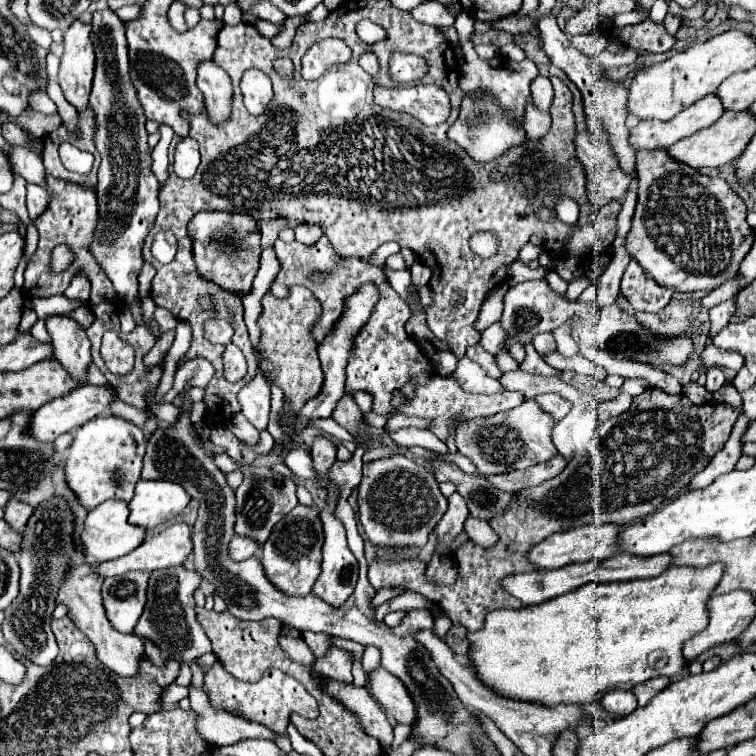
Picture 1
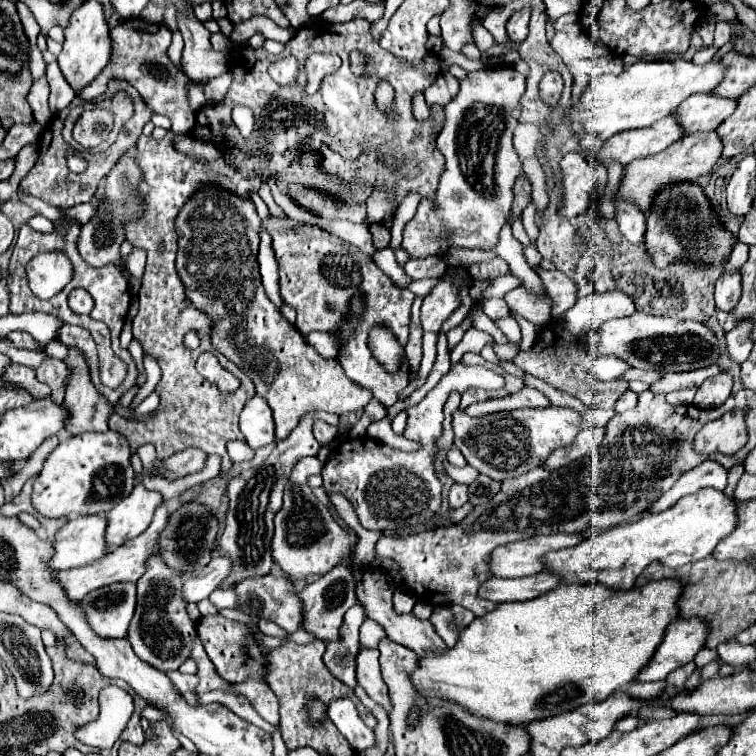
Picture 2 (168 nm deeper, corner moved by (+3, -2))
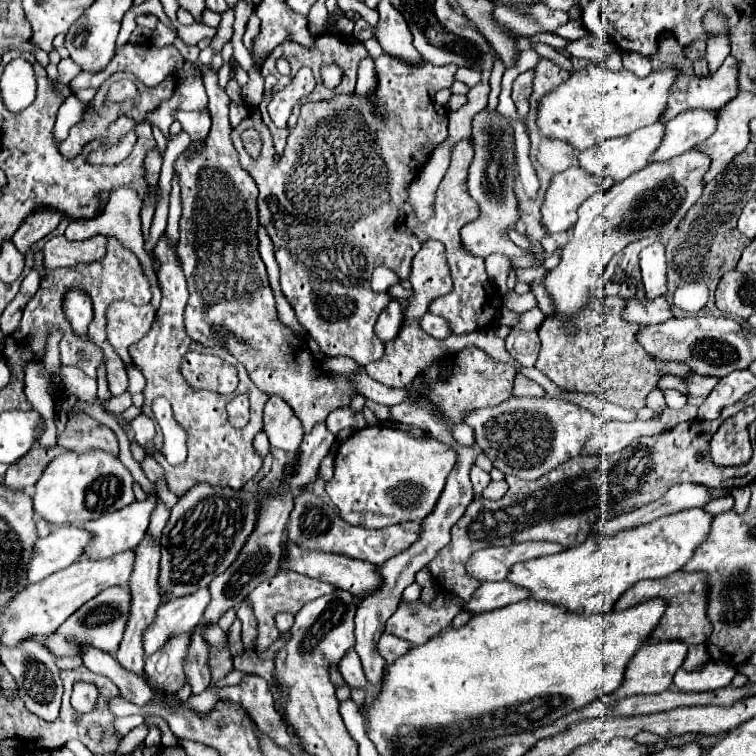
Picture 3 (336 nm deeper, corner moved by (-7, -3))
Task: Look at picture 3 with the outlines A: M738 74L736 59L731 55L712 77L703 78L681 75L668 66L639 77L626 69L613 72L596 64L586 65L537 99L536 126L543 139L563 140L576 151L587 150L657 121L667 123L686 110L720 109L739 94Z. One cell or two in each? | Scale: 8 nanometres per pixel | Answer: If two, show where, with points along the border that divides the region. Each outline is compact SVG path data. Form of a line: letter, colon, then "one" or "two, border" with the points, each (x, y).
A: two, border (680, 74), (671, 83), (664, 109), (658, 118), (659, 120)

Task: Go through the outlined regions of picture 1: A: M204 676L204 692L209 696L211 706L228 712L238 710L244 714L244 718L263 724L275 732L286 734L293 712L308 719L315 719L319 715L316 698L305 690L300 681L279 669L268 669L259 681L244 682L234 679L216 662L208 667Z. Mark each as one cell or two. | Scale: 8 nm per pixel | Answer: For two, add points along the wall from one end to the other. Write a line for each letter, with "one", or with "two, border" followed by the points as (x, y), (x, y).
A: one

